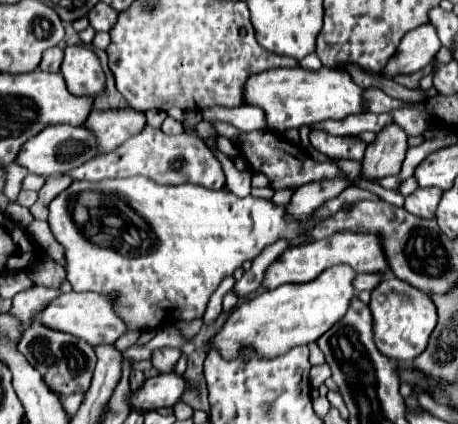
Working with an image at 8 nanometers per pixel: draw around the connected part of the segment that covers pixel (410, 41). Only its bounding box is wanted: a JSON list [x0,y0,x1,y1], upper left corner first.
[382,22,442,78]

